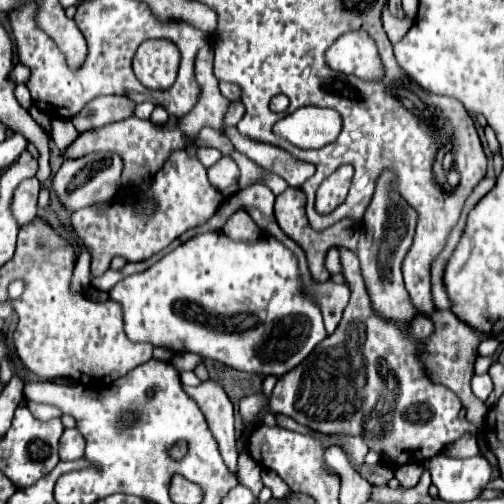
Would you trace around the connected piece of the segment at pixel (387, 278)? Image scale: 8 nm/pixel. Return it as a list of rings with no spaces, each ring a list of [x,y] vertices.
[[[384,170],[376,180],[376,192],[364,212],[358,258],[362,264],[362,274],[374,310],[380,312],[384,318],[394,318],[400,320],[402,324],[418,314],[416,308],[410,304],[408,292],[402,282],[402,260],[408,248],[412,246],[416,222],[418,222],[416,210],[408,206],[408,202],[400,194],[396,194],[396,174],[392,170]]]

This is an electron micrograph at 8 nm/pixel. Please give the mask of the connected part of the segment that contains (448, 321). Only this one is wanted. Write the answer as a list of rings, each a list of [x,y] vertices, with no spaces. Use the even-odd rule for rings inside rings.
[[[440,310],[440,312],[434,312],[430,316],[434,320],[434,326],[436,326],[436,332],[434,336],[430,336],[430,340],[426,342],[426,354],[424,354],[424,366],[430,374],[432,380],[448,386],[450,390],[454,390],[458,394],[458,398],[462,400],[464,408],[468,410],[468,420],[474,422],[476,426],[482,428],[482,422],[484,422],[484,416],[488,412],[488,406],[484,402],[480,402],[472,390],[470,390],[470,378],[474,376],[474,360],[476,360],[476,372],[478,374],[484,374],[488,372],[490,364],[492,364],[492,356],[478,356],[478,338],[474,336],[474,332],[470,330],[468,324],[464,324],[456,314],[452,314],[450,310]]]

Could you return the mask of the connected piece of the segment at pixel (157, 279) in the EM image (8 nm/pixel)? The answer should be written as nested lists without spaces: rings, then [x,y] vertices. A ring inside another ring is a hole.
[[[222,230],[196,234],[152,268],[120,280],[108,294],[122,306],[124,328],[130,340],[166,346],[174,354],[194,352],[242,372],[274,374],[280,378],[326,338],[320,306],[302,288],[294,252],[274,236],[268,236],[268,232],[262,232],[254,242],[232,240]]]

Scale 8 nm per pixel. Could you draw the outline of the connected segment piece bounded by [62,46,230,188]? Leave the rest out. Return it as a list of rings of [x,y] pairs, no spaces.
[[[204,46],[196,58],[196,82],[200,86],[198,104],[194,104],[194,108],[188,114],[184,114],[184,118],[176,118],[168,124],[156,126],[150,120],[140,120],[136,116],[130,116],[126,120],[120,120],[120,122],[114,122],[114,124],[108,124],[108,126],[102,126],[96,130],[82,132],[76,138],[76,142],[62,154],[66,158],[80,158],[80,156],[86,156],[90,152],[116,152],[124,160],[124,182],[122,182],[122,186],[124,188],[142,186],[146,180],[150,180],[164,166],[166,158],[172,152],[184,150],[188,144],[192,144],[204,126],[224,130],[224,116],[228,112],[230,102],[218,90],[218,82],[212,74],[212,60],[214,60],[212,46]]]

